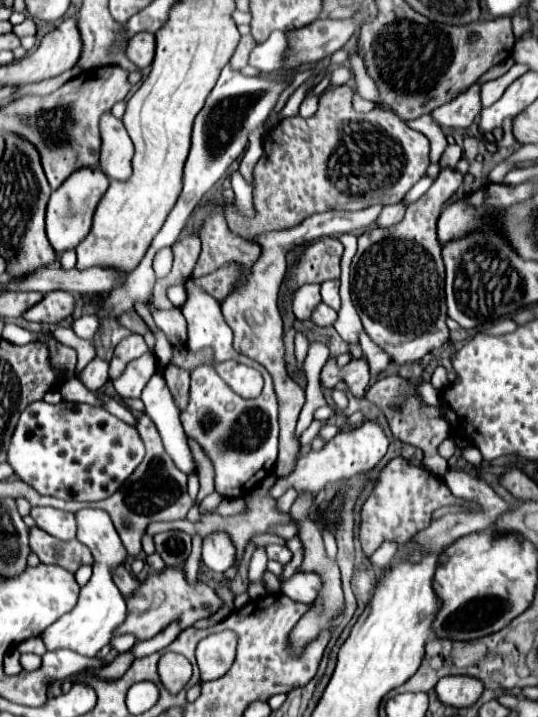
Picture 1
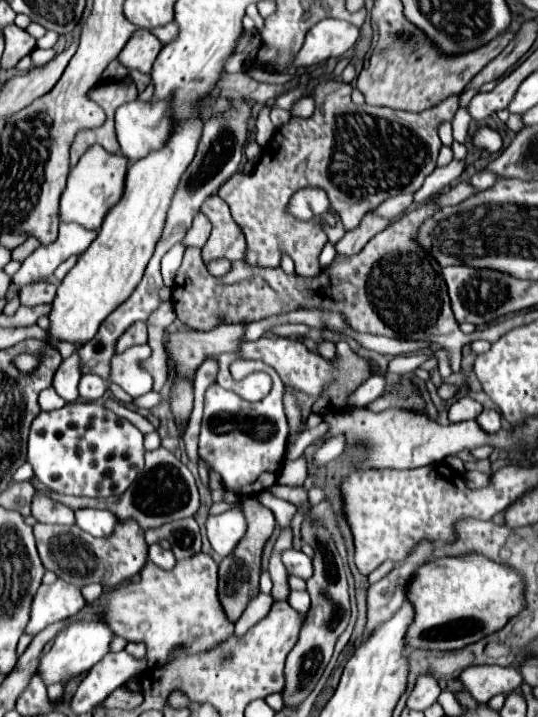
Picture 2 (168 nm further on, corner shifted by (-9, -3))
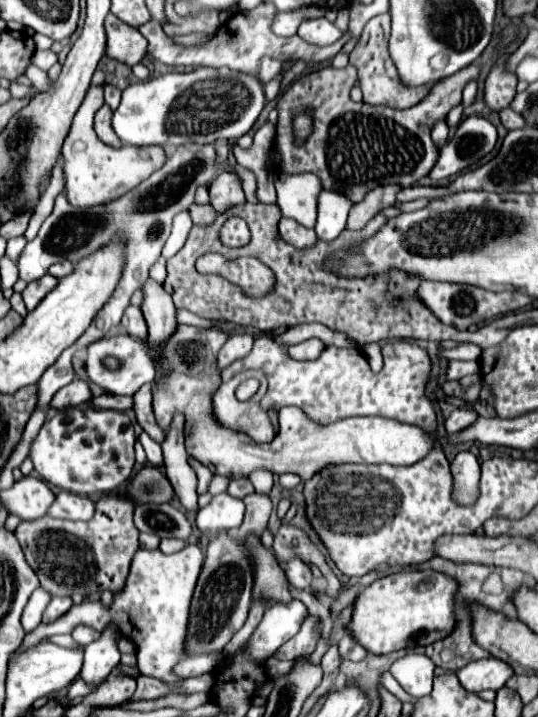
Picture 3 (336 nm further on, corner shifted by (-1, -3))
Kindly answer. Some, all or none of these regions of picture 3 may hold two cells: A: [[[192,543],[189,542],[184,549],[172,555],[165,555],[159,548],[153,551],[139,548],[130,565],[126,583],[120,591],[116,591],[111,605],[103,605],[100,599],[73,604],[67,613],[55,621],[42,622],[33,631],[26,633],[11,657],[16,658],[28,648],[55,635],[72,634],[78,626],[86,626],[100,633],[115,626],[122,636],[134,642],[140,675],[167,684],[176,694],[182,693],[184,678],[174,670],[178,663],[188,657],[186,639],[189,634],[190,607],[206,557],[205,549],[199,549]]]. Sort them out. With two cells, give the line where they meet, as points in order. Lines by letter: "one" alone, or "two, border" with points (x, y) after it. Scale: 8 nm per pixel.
A: one

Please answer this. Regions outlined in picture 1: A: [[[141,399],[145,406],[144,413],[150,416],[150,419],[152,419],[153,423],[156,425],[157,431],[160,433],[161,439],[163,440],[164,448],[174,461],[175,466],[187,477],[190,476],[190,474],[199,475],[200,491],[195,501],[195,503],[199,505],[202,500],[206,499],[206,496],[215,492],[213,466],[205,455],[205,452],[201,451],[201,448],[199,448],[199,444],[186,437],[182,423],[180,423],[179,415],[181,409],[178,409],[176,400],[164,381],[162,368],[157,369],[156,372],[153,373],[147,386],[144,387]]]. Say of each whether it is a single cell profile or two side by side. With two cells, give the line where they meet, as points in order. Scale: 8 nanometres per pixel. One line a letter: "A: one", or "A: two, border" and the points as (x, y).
A: two, border (189, 439), (189, 448), (194, 456), (199, 474)

